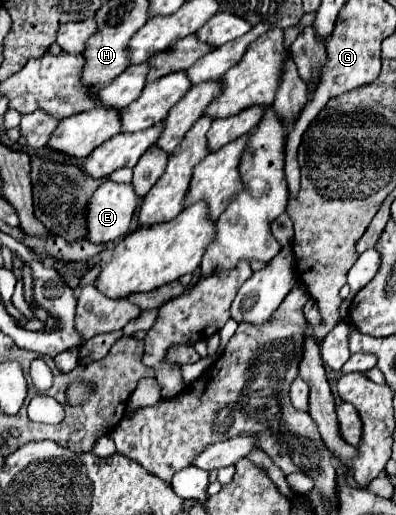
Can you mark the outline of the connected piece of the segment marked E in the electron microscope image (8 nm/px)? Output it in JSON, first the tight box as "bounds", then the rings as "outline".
{"bounds":[85,181,139,245],"outline":[[[103,181],[97,187],[97,191],[87,199],[87,235],[85,235],[85,239],[95,245],[101,245],[101,243],[117,241],[123,235],[127,235],[137,203],[139,203],[139,199],[131,191],[131,185]]]}

